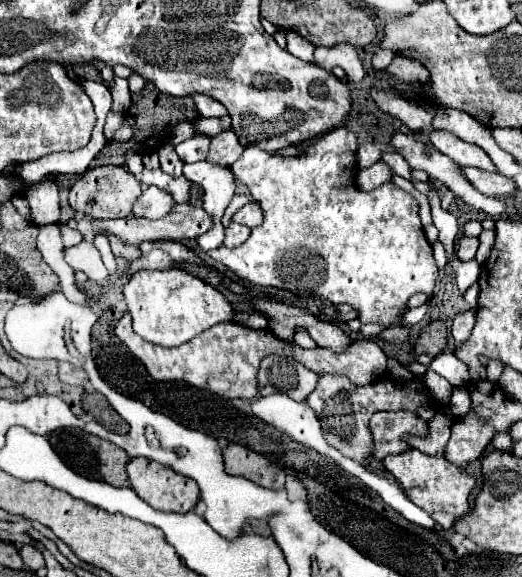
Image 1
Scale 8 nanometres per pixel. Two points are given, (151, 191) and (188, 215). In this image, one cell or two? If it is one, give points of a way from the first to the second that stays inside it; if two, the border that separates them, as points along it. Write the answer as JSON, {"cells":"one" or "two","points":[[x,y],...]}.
{"cells":"two","points":[[131,215],[152,220],[160,219],[166,216],[177,203]]}

